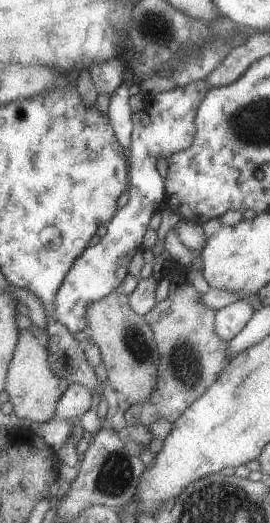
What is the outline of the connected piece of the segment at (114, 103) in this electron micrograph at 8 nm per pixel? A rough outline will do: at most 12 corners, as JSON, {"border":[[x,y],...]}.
{"border":[[127,84],[109,95],[106,115],[125,152],[131,146],[131,108]]}

